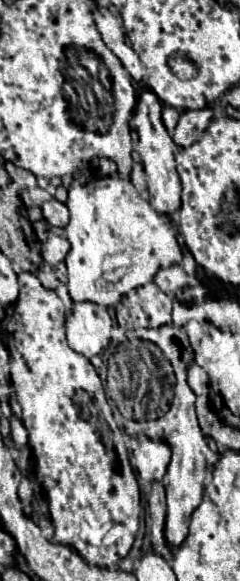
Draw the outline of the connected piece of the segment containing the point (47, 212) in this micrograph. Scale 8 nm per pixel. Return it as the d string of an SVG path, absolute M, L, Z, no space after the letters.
M48 199L42 205L42 219L56 229L64 229L70 221L70 215L68 215L68 209L64 203L60 203L56 199Z

